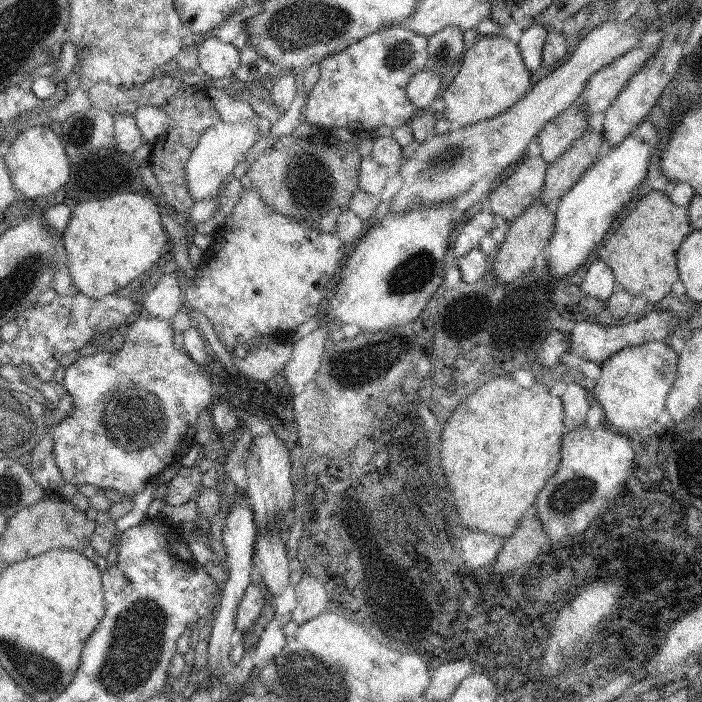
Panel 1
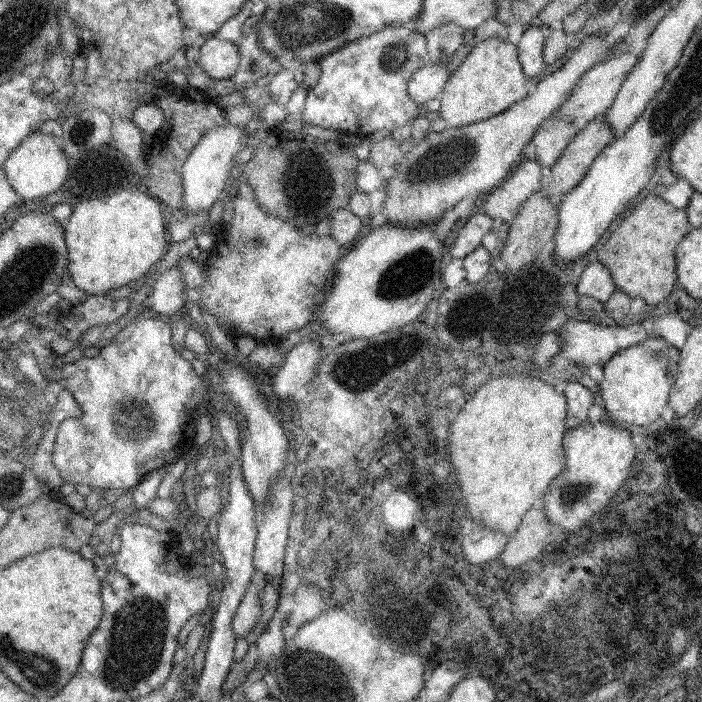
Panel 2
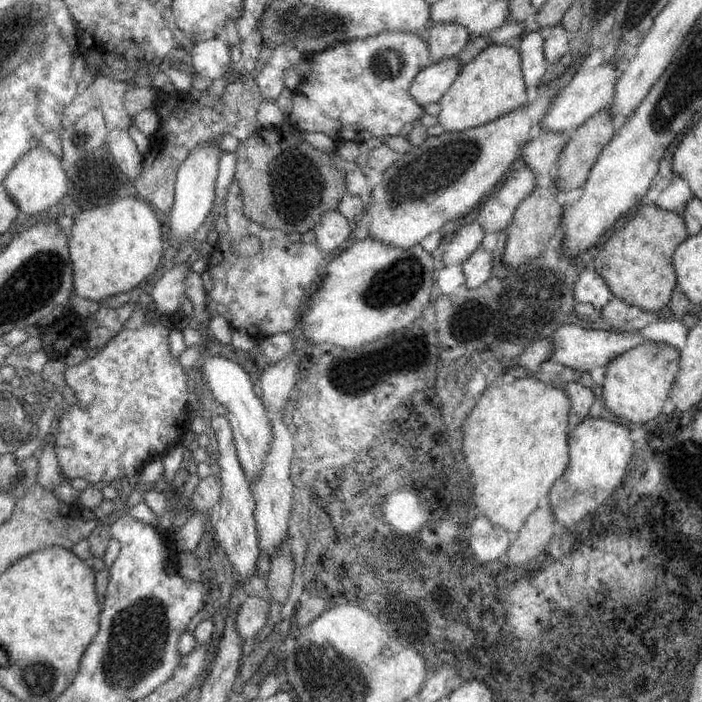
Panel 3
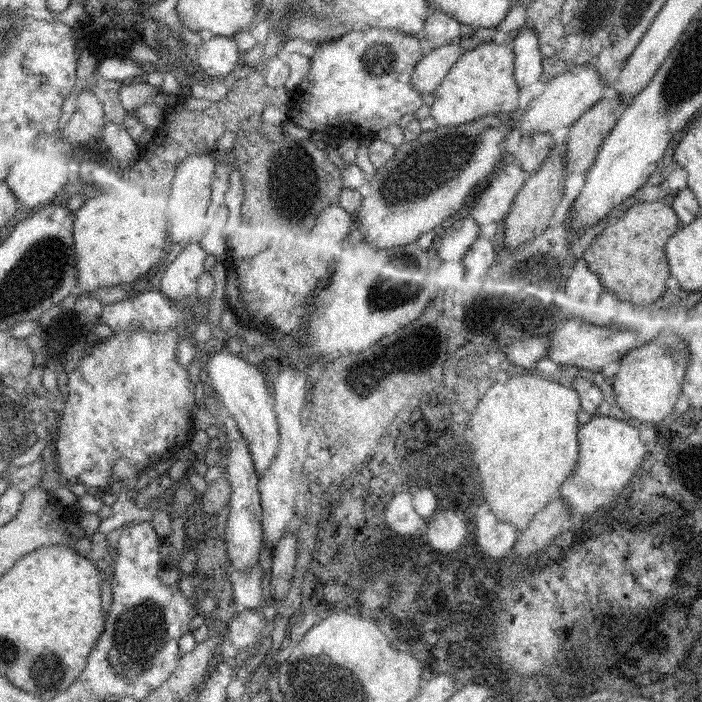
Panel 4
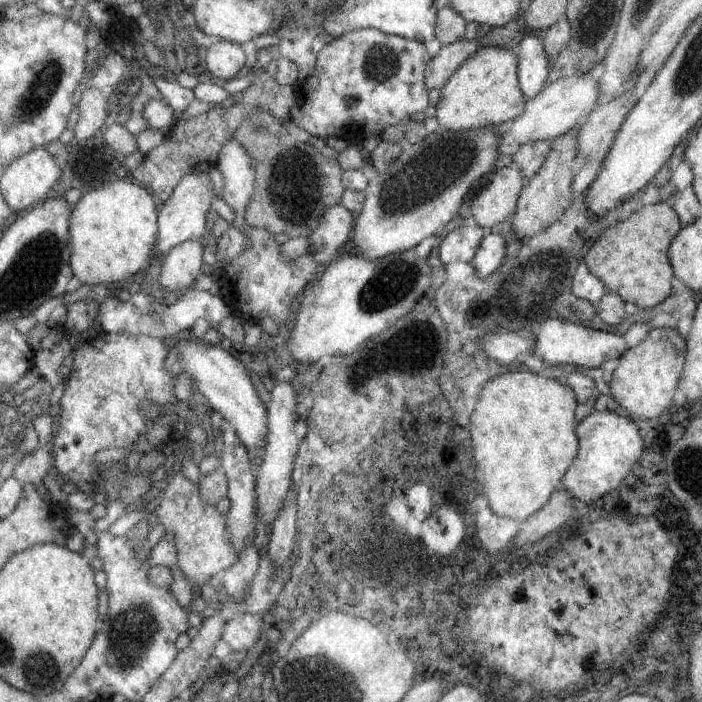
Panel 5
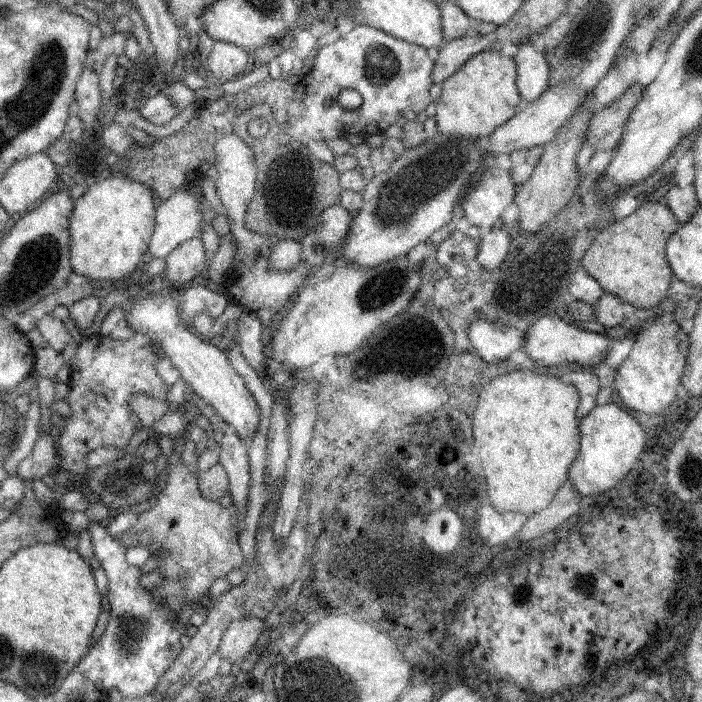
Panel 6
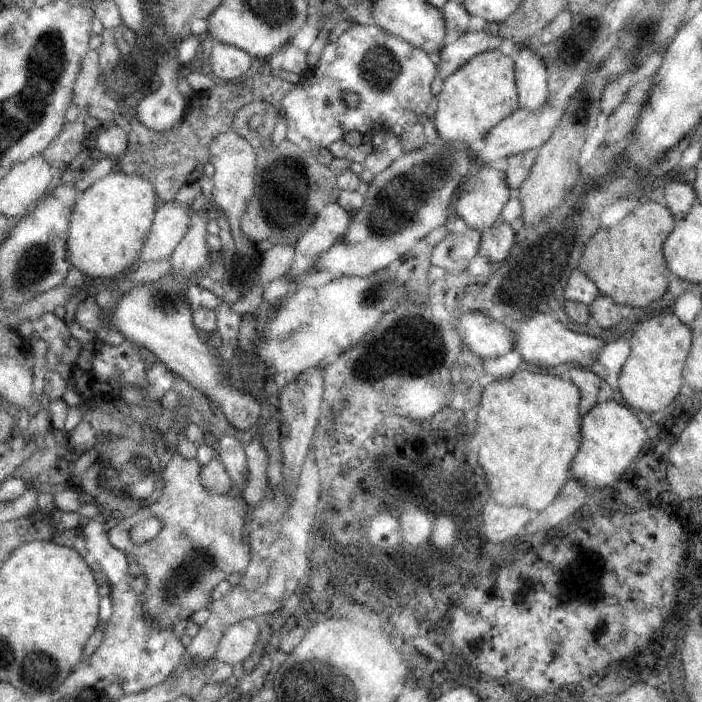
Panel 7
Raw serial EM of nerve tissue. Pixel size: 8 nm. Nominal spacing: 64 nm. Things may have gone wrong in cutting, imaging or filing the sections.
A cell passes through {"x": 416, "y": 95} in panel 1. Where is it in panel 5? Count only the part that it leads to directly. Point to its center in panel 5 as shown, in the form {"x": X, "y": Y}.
{"x": 443, "y": 64}

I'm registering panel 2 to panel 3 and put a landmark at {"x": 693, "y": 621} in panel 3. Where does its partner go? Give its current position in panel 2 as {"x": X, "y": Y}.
{"x": 701, "y": 611}

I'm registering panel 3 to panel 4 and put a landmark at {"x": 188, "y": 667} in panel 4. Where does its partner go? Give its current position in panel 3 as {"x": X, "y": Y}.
{"x": 190, "y": 664}

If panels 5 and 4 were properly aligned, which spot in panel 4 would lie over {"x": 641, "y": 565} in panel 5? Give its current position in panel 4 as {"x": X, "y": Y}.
{"x": 646, "y": 566}

